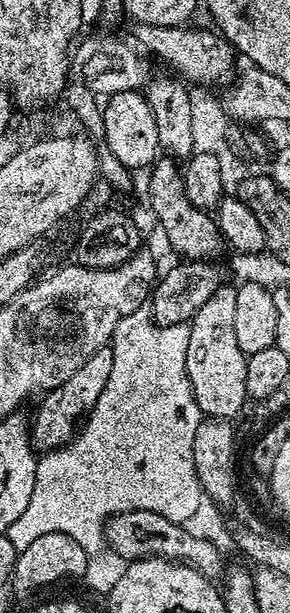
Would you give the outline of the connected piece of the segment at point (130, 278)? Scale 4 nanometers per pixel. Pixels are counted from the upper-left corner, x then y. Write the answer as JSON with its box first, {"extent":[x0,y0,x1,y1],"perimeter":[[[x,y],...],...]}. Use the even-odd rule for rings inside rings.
{"extent":[27,248,157,348],"perimeter":[[[143,248],[127,262],[122,262],[117,268],[94,270],[93,268],[85,268],[78,264],[70,265],[57,268],[51,273],[48,271],[27,286],[27,308],[28,316],[31,319],[31,327],[37,330],[41,313],[51,309],[54,305],[67,306],[79,317],[80,324],[78,325],[81,327],[83,333],[86,334],[87,338],[91,338],[91,342],[95,342],[95,346],[98,346],[98,348],[106,346],[110,343],[117,324],[121,324],[121,320],[125,320],[125,316],[144,309],[145,303],[150,299],[151,292],[155,289],[155,283],[157,281],[155,258],[147,251],[147,248]]]}

